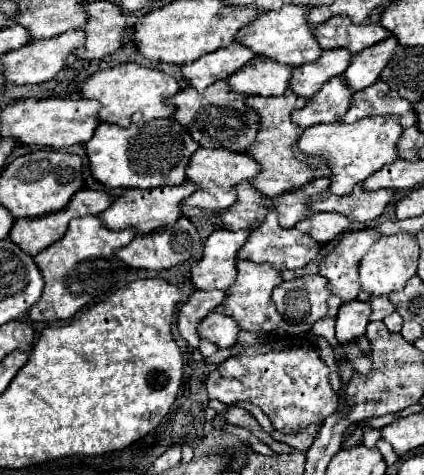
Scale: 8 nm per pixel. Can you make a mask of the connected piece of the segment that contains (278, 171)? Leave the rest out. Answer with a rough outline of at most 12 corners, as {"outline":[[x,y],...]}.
{"outline":[[295,93],[251,95],[261,115],[251,181],[275,197],[313,181],[315,169],[295,159],[301,127],[293,111],[307,105]]}

